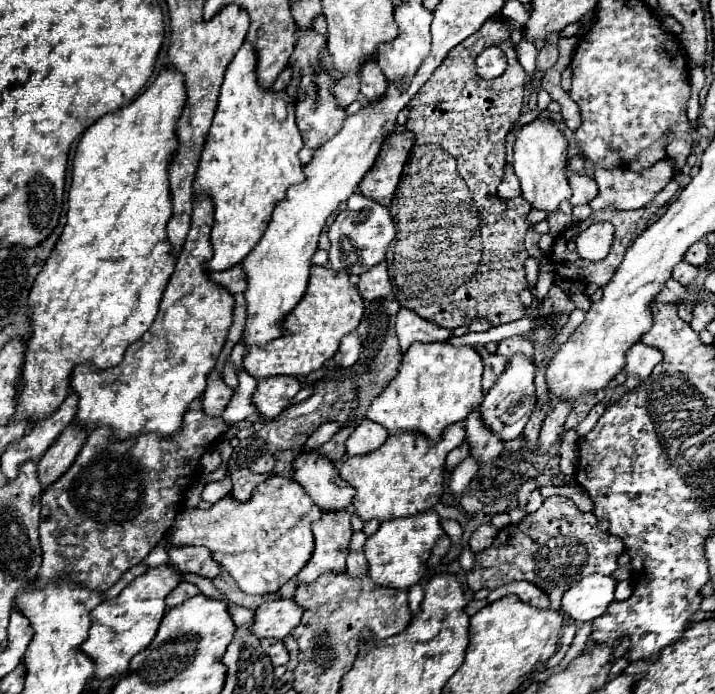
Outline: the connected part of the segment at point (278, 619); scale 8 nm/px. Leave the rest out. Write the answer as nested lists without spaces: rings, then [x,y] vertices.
[[[287,598],[269,600],[255,610],[253,634],[259,640],[263,638],[285,640],[299,624],[301,624],[301,606],[297,606],[297,602]]]

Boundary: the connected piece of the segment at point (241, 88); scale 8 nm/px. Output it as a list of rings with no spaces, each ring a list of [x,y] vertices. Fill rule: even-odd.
[[[243,44],[243,46],[239,48],[239,52],[235,54],[235,58],[231,60],[231,64],[227,66],[225,80],[223,80],[223,84],[221,84],[219,106],[217,106],[217,110],[215,110],[215,118],[213,118],[213,124],[211,124],[209,134],[207,134],[207,140],[205,140],[205,148],[203,148],[203,154],[201,154],[199,168],[197,168],[197,178],[193,180],[193,194],[195,194],[195,198],[201,198],[201,196],[205,194],[205,196],[211,198],[211,202],[213,202],[213,206],[215,206],[215,212],[213,212],[215,222],[213,222],[213,228],[211,228],[213,258],[211,258],[209,262],[205,262],[205,266],[203,266],[205,270],[209,270],[209,272],[227,270],[227,268],[239,264],[239,262],[257,246],[257,242],[261,240],[263,232],[267,230],[267,224],[269,224],[269,220],[271,220],[271,212],[273,212],[275,204],[285,196],[285,190],[287,190],[289,186],[293,186],[293,184],[297,184],[297,182],[301,182],[301,180],[305,178],[303,164],[301,164],[301,160],[299,160],[299,156],[297,156],[301,148],[303,148],[303,136],[301,136],[301,132],[299,132],[299,128],[297,128],[297,122],[295,122],[295,104],[289,102],[289,98],[287,98],[285,92],[271,92],[271,90],[267,92],[267,90],[263,90],[263,88],[257,84],[257,78],[255,78],[255,50],[253,50],[253,46]]]

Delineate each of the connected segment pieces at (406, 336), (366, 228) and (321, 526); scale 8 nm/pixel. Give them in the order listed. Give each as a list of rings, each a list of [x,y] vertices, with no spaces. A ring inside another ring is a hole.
[[[401,308],[397,312],[395,332],[397,332],[397,338],[399,338],[401,352],[407,352],[413,342],[443,342],[443,340],[453,336],[451,330],[441,328],[433,322],[427,322],[407,308]]]
[[[355,192],[347,200],[347,208],[341,214],[337,214],[335,222],[329,226],[327,236],[331,240],[327,266],[329,268],[341,266],[347,274],[361,276],[367,270],[371,270],[373,266],[381,264],[381,260],[385,260],[385,252],[387,252],[391,240],[395,238],[395,226],[393,226],[389,210],[385,206]]]
[[[329,512],[313,524],[315,550],[305,568],[297,574],[295,586],[315,582],[325,572],[343,572],[351,540],[351,514]]]

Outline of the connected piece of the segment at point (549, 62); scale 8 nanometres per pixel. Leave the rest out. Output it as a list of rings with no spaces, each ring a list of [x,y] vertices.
[[[545,44],[537,54],[537,70],[547,72],[549,68],[553,68],[555,62],[557,62],[557,46]]]

